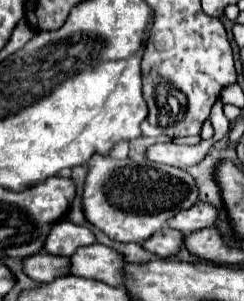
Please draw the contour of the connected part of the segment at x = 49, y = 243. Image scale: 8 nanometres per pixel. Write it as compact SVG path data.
M70 220L56 222L50 230L50 236L46 238L44 250L56 256L72 256L78 248L90 246L96 242L96 236L86 226L76 226Z

